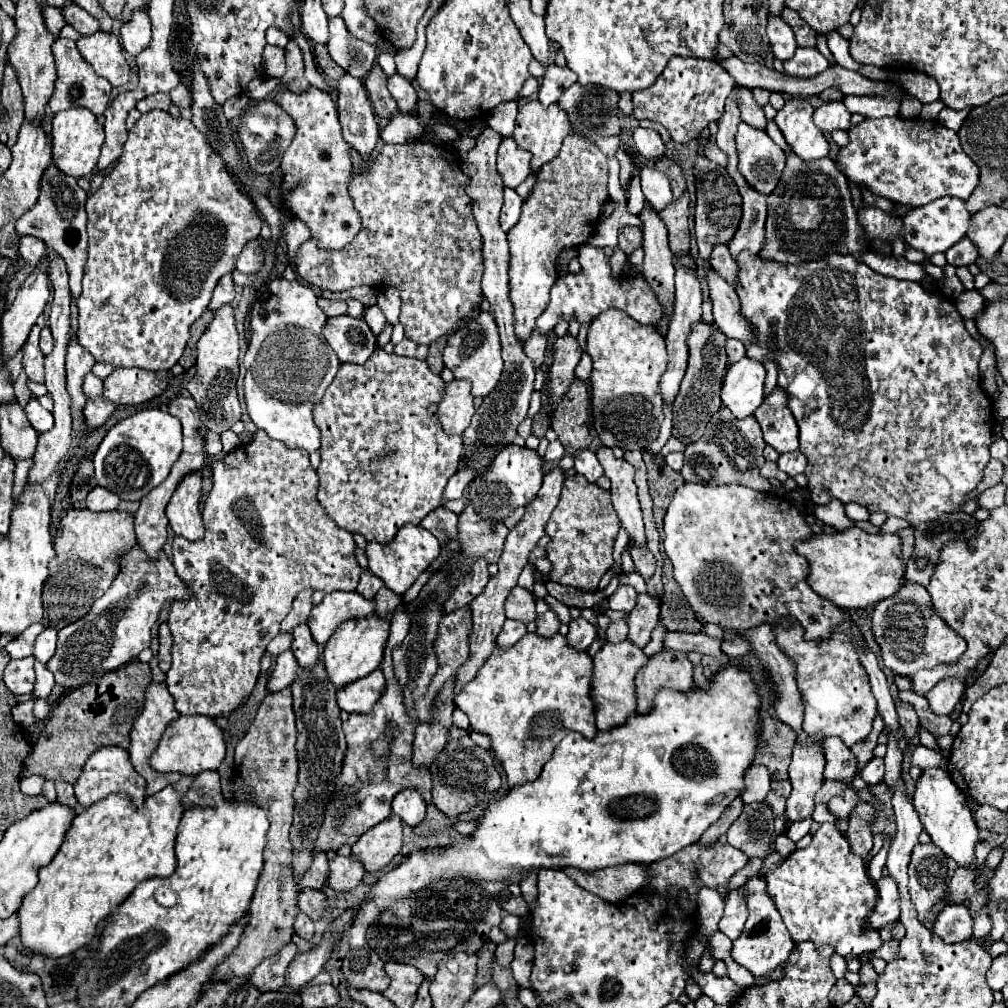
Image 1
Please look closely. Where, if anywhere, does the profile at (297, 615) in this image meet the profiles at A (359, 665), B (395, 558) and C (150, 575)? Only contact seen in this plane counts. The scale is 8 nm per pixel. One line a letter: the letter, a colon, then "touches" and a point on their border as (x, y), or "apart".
A: apart
B: apart
C: apart

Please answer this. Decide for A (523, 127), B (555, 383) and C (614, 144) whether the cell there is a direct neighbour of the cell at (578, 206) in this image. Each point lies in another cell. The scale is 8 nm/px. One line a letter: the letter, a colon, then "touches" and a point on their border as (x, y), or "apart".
A: touches (555, 155)
B: apart
C: touches (599, 149)

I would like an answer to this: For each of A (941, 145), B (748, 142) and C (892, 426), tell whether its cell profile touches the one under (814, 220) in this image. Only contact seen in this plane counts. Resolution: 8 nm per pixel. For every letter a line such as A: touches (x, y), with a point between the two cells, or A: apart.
A: touches (841, 170)
B: touches (781, 175)
C: touches (805, 262)

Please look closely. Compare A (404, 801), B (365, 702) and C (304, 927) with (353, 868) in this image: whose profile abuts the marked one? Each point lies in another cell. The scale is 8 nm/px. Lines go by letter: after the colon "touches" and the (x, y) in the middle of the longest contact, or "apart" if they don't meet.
A: apart
B: apart
C: apart

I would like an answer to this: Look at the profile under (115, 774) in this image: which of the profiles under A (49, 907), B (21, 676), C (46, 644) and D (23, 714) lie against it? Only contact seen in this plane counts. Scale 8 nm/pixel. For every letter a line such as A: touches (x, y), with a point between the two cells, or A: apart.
A: touches (114, 794)
B: apart
C: apart
D: apart

